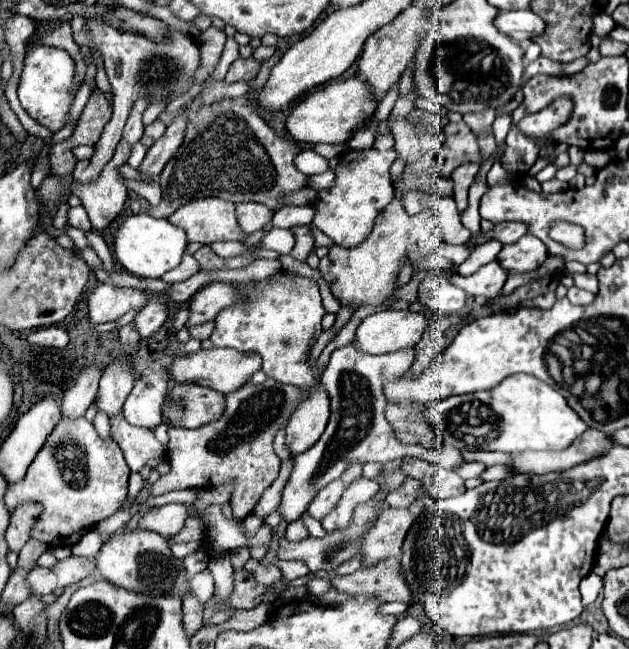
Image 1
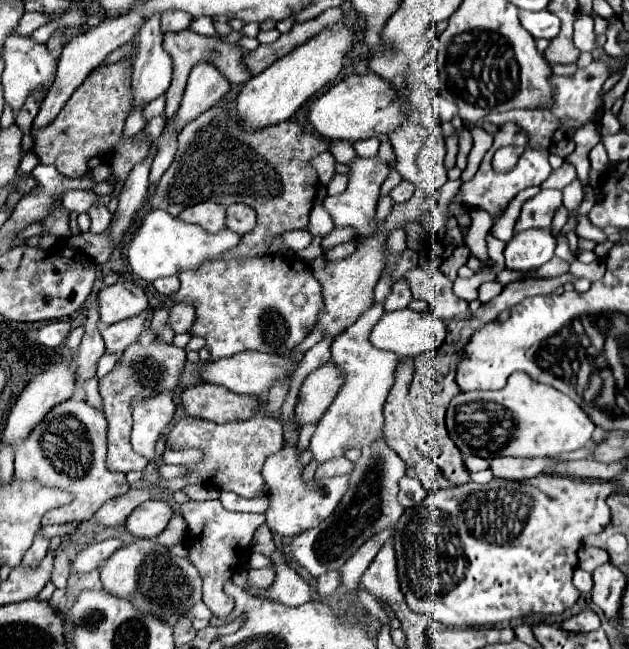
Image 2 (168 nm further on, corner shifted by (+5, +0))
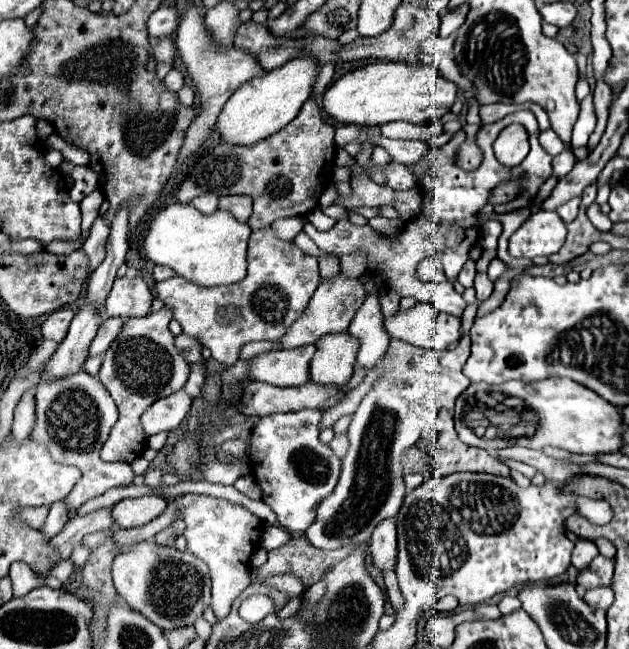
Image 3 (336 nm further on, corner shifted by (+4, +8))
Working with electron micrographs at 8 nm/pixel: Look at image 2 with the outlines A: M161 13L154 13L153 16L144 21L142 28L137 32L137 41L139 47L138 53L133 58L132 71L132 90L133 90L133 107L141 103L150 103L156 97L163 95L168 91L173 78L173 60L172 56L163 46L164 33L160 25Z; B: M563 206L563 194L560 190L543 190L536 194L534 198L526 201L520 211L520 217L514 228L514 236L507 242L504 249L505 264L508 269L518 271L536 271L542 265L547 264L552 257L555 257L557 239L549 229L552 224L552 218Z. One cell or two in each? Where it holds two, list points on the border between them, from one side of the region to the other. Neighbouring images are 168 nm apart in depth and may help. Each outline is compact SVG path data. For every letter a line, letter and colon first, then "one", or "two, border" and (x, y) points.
A: one
B: two, border (548, 228), (530, 227), (514, 233)

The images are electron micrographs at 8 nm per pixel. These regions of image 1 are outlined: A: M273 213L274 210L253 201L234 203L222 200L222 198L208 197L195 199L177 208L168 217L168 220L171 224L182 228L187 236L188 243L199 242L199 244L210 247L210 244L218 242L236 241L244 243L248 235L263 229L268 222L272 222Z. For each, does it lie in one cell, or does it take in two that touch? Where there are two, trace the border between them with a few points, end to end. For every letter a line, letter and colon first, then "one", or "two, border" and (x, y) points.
A: two, border (236, 203), (235, 217), (238, 226), (247, 235)

